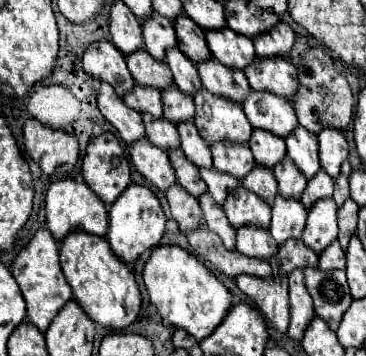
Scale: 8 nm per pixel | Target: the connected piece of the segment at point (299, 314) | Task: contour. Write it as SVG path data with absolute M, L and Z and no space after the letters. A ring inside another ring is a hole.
M304 270L290 272L290 326L288 334L294 340L302 340L308 322L314 318L312 298L304 284Z

